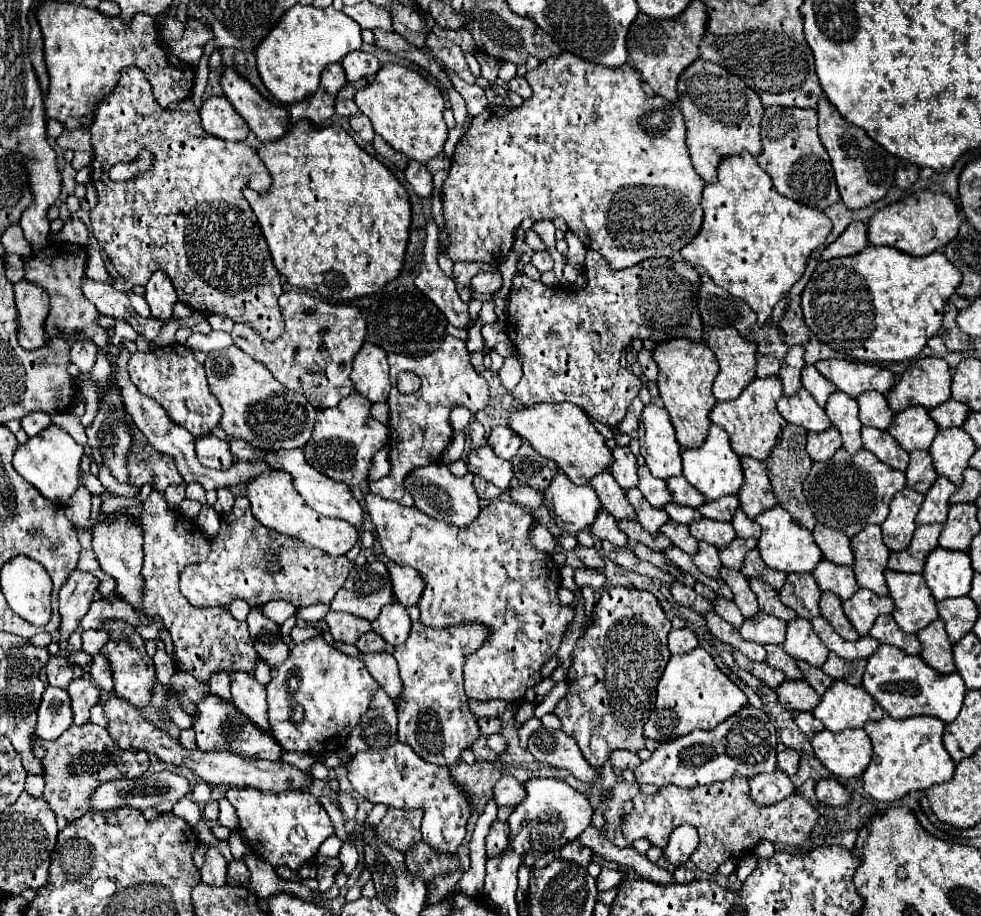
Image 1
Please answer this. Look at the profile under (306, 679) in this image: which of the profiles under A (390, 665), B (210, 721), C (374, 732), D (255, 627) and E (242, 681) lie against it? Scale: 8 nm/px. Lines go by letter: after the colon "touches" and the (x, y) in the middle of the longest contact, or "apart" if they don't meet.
A: touches (370, 673)
B: touches (277, 741)
C: touches (360, 717)
D: touches (282, 661)
E: touches (267, 710)

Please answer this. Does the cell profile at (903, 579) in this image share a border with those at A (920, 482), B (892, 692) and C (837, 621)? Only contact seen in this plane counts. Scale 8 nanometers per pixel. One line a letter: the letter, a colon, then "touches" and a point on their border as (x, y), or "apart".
A: apart
B: apart
C: apart

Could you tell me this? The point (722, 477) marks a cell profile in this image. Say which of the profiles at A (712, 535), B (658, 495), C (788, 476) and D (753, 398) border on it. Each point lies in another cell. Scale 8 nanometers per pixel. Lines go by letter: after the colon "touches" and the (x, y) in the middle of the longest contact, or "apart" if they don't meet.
A: apart
B: apart
C: apart
D: touches (728, 438)

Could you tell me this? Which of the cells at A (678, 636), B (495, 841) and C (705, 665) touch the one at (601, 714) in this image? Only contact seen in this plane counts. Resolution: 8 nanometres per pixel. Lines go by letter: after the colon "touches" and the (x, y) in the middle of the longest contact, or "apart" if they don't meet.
A: touches (667, 641)
B: apart
C: touches (655, 696)

